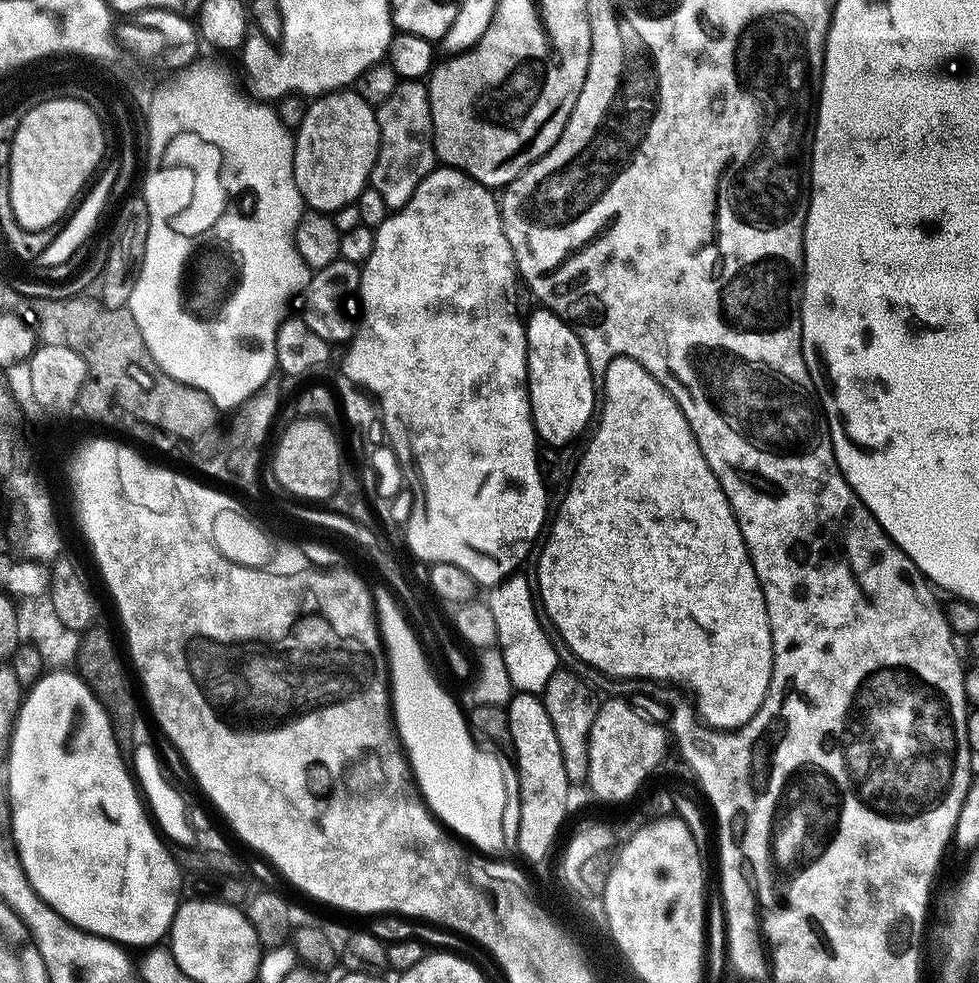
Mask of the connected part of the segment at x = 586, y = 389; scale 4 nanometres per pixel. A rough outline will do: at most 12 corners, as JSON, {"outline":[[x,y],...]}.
{"outline":[[526,316],[532,425],[545,445],[583,437],[597,381],[572,326]]}

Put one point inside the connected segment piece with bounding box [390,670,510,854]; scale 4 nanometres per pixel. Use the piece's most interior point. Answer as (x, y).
(463, 785)

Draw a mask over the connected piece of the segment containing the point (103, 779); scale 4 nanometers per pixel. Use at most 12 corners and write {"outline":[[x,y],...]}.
{"outline":[[75,671],[23,697],[12,839],[34,891],[159,945],[182,869]]}

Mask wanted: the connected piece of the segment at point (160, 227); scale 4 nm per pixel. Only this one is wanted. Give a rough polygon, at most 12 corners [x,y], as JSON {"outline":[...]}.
{"outline":[[216,64],[148,100],[126,311],[235,410],[313,269],[293,133]]}

